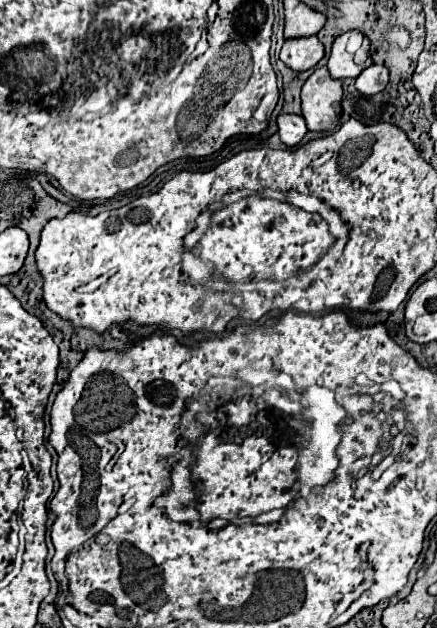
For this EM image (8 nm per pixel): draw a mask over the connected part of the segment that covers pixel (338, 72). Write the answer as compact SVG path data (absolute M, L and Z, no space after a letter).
M346 34L338 36L334 40L332 46L332 54L328 60L328 70L330 76L336 80L344 80L344 78L358 78L358 74L362 74L362 70L366 70L368 66L372 66L372 62L358 62L356 56L346 52Z

